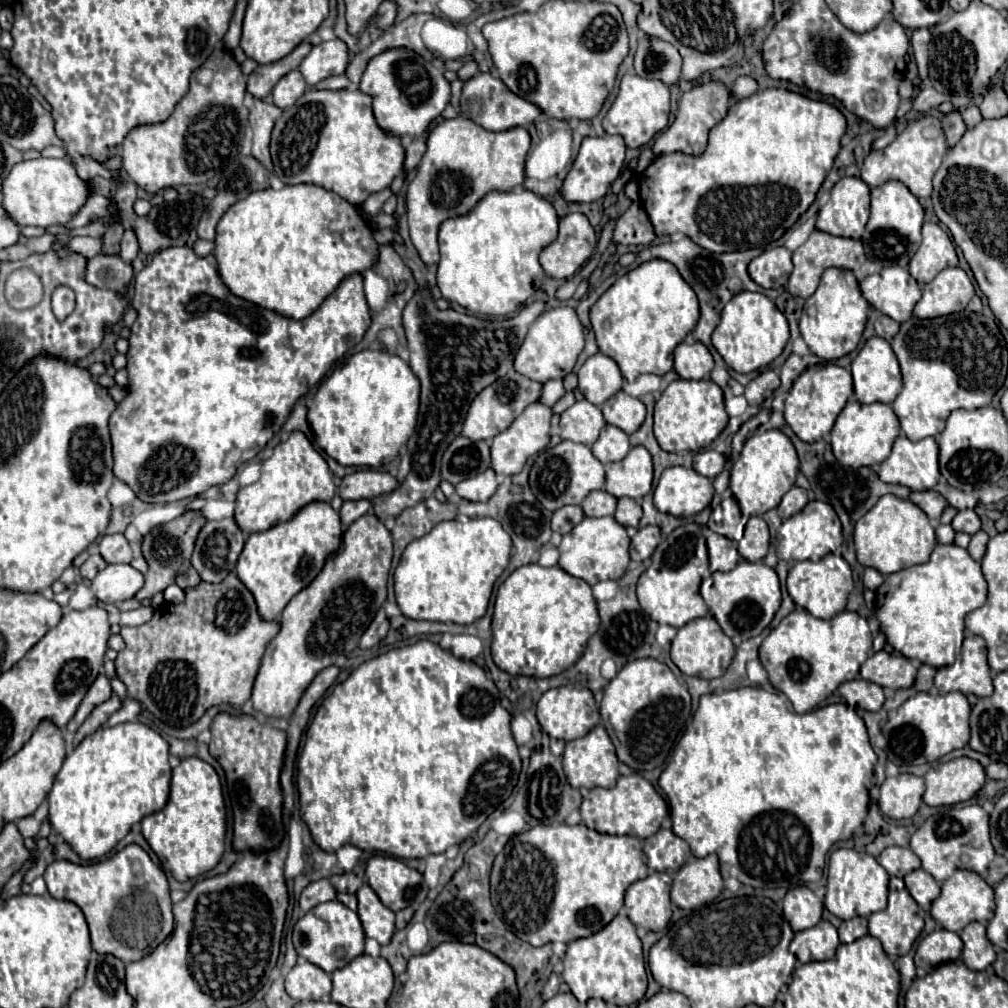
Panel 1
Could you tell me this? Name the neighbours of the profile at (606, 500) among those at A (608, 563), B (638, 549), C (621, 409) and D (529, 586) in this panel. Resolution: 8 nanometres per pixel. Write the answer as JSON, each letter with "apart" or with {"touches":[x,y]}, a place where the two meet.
{"A":{"touches":[599,516]},"B":"apart","C":"apart","D":"apart"}

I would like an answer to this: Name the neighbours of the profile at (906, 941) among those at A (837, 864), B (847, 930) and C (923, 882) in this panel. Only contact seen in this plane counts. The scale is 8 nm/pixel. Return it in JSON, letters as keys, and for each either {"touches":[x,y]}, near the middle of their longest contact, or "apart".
{"A":{"touches":[881,909]},"B":{"touches":[867,924]},"C":{"touches":[915,900]}}

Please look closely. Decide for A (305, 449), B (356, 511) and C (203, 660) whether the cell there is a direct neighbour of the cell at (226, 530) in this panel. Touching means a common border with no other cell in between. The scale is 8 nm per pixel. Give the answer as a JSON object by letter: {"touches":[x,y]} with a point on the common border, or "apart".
{"A":{"touches":[239,526]},"B":"apart","C":{"touches":[219,581]}}

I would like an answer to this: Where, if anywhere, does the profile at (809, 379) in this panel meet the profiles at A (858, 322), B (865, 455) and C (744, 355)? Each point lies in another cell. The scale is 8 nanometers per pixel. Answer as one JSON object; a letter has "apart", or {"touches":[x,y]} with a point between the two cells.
{"A":{"touches":[829,361]},"B":{"touches":[838,416]},"C":"apart"}

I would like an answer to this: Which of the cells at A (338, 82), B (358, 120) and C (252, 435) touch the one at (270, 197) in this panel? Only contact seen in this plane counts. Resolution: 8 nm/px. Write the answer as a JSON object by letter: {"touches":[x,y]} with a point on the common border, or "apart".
{"A":"apart","B":{"touches":[324,189]},"C":{"touches":[271,309]}}

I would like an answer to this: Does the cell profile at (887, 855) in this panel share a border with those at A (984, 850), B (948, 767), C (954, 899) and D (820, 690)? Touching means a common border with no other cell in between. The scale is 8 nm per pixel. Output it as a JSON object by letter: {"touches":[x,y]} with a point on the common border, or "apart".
{"A":{"touches":[916,855]},"B":"apart","C":"apart","D":"apart"}

